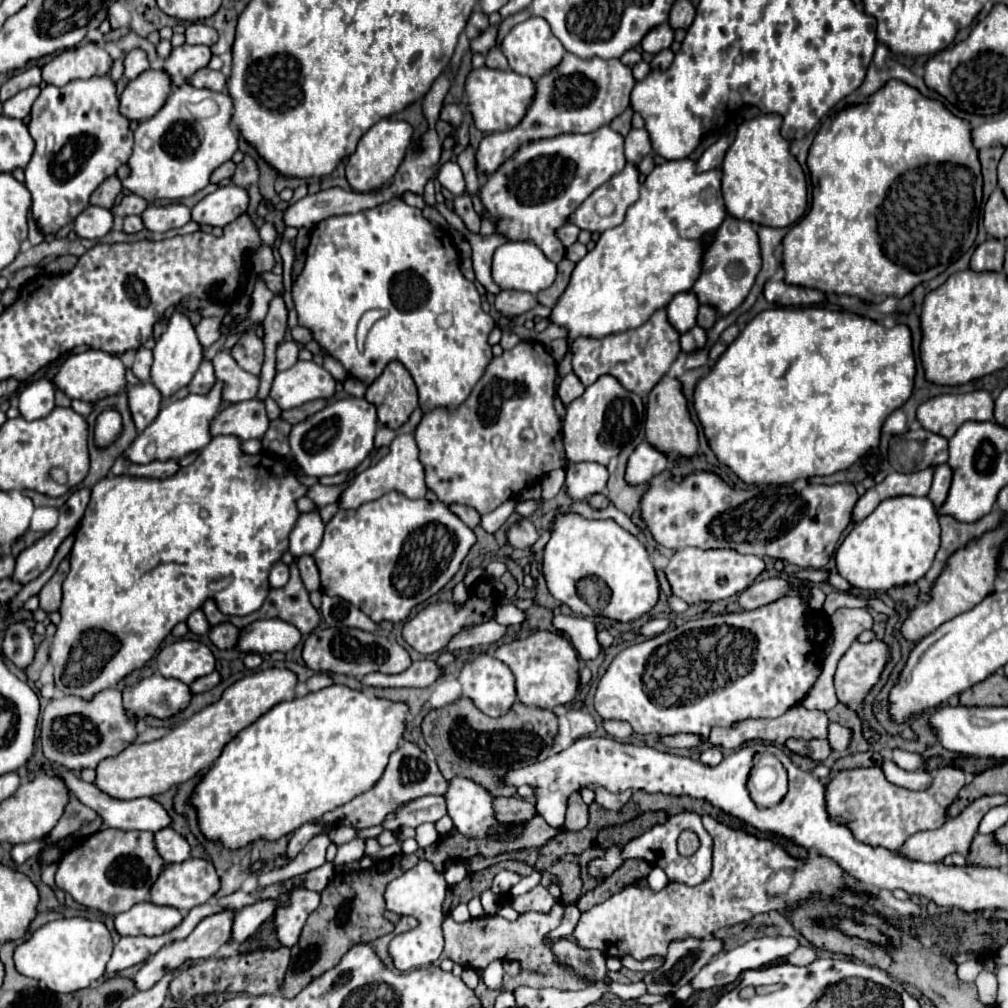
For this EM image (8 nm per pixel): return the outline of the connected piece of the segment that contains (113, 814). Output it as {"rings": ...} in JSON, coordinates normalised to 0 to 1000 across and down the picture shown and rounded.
{"rings":[[[70,766],[59,768],[64,776],[66,782],[70,784],[70,790],[78,792],[84,800],[92,802],[100,812],[102,812],[102,821],[118,821],[118,823],[148,823],[148,825],[158,825],[162,821],[170,819],[170,810],[166,804],[152,792],[134,792],[134,794],[116,794],[104,786],[100,786],[94,778],[86,778],[78,772],[74,772]]]}

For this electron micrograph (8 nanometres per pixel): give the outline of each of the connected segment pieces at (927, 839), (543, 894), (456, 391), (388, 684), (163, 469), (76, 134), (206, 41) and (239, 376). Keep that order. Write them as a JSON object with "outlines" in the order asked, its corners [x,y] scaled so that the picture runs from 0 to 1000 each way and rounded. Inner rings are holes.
{"outlines":[[[[987,788],[987,790],[973,790],[971,794],[963,796],[949,812],[941,812],[934,821],[930,823],[918,823],[918,825],[908,825],[894,841],[894,847],[900,851],[908,851],[914,855],[932,855],[936,853],[939,847],[951,845],[955,849],[961,849],[961,841],[963,835],[967,831],[967,827],[971,825],[971,817],[975,813],[975,810],[985,802],[985,800],[993,800],[999,798],[999,790],[995,788]]],[[[531,879],[527,885],[519,887],[519,889],[513,889],[507,893],[509,895],[509,901],[519,907],[519,905],[525,905],[525,903],[533,903],[533,905],[543,905],[547,903],[547,899],[551,897],[551,891],[543,885],[541,879]]],[[[390,196],[388,200],[382,200],[374,206],[368,206],[368,208],[360,208],[360,210],[354,210],[354,212],[340,212],[340,214],[332,214],[332,216],[324,216],[320,220],[316,220],[311,228],[309,228],[309,238],[307,238],[307,244],[305,244],[305,258],[303,258],[303,264],[301,264],[301,270],[293,276],[291,280],[291,286],[289,286],[289,292],[291,292],[291,300],[293,300],[293,308],[297,312],[297,323],[303,323],[309,327],[311,331],[311,337],[322,347],[322,351],[330,353],[334,359],[338,359],[338,363],[342,365],[344,373],[360,379],[362,383],[368,383],[372,379],[372,375],[376,375],[376,371],[382,367],[382,363],[390,357],[396,357],[410,373],[412,381],[414,381],[414,387],[416,387],[416,405],[420,411],[432,407],[432,405],[441,405],[441,407],[451,407],[455,405],[467,391],[467,387],[471,385],[471,381],[479,375],[481,371],[481,365],[483,361],[489,357],[489,349],[487,349],[487,341],[483,339],[485,337],[485,331],[487,327],[493,323],[491,317],[487,315],[487,312],[479,310],[477,308],[477,298],[475,298],[475,290],[471,286],[469,280],[465,280],[457,268],[455,268],[455,250],[453,250],[453,244],[447,236],[447,232],[443,230],[443,234],[434,228],[420,212],[416,206],[410,206],[406,202],[402,202],[398,196]],[[368,306],[384,306],[386,312],[382,315],[376,317],[376,339],[372,339],[372,345],[368,343],[368,349],[366,353],[356,349],[353,339],[354,322],[359,313],[368,308]]],[[[418,655],[418,657],[410,657],[398,669],[376,669],[376,667],[364,669],[360,673],[360,679],[376,681],[376,683],[396,683],[396,681],[424,683],[439,669],[441,669],[441,663],[436,661],[432,655]]],[[[164,456],[164,458],[148,458],[142,462],[128,462],[130,472],[144,472],[144,474],[168,474],[178,468],[178,458],[176,456]]],[[[108,75],[74,79],[61,87],[47,83],[35,99],[29,121],[29,131],[35,139],[35,151],[25,167],[25,185],[33,194],[31,212],[43,234],[55,232],[63,224],[70,222],[88,204],[88,194],[96,188],[96,185],[114,173],[114,169],[130,155],[132,131],[128,127],[128,119],[118,113],[116,105],[118,99],[114,93],[114,83],[108,79]]],[[[201,22],[188,24],[183,35],[186,38],[186,44],[201,44],[201,46],[207,46],[207,48],[217,40],[215,30],[205,26],[205,24],[201,24]]],[[[217,349],[209,361],[213,365],[213,375],[221,379],[221,397],[243,399],[255,393],[257,375],[243,369],[227,349]]]]}

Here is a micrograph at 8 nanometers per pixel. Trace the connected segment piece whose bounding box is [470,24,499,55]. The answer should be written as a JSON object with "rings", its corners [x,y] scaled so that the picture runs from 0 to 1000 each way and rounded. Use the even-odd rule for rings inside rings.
{"rings":[[[495,24],[491,26],[486,25],[481,32],[469,39],[466,43],[468,53],[483,54],[483,52],[492,45],[494,29]]]}

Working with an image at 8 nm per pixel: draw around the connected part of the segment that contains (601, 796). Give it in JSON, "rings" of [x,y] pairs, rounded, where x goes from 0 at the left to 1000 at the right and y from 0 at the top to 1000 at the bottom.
{"rings":[[[596,780],[590,782],[590,788],[592,788],[590,796],[594,800],[598,800],[600,804],[610,804],[610,806],[614,806],[626,792],[626,784],[620,784],[618,788],[606,788],[604,784],[598,784]]]}

